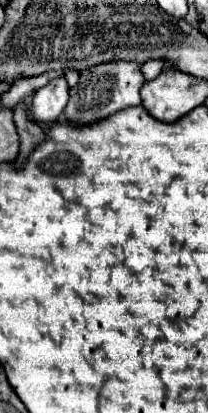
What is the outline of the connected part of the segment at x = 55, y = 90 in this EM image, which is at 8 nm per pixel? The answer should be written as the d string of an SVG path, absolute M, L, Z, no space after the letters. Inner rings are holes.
M64 77L60 79L52 79L48 85L44 85L42 89L38 89L34 93L34 101L32 101L32 115L36 121L42 121L42 123L52 123L60 117L60 113L64 111L66 107L66 101L68 101L68 83Z

